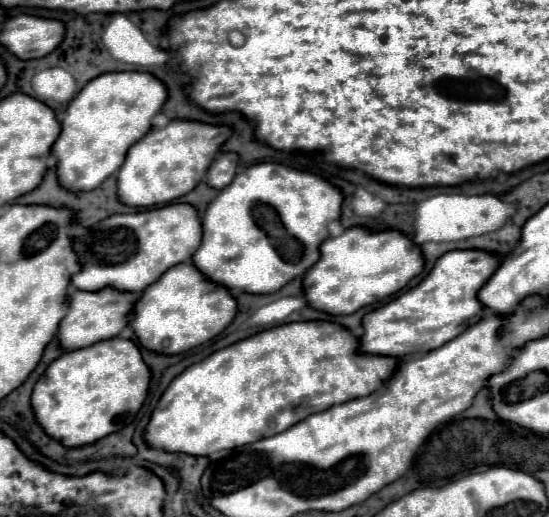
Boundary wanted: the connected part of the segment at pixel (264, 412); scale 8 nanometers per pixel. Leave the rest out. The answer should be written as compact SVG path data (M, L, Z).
M307 321L279 325L219 349L207 359L179 373L157 401L143 437L145 443L153 449L209 457L217 451L235 449L239 445L259 441L261 437L281 433L283 429L303 421L303 417L329 409L331 405L373 393L375 387L379 387L383 381L389 381L391 373L395 373L395 363L397 359L393 357L359 353L357 337L353 337L345 327L337 323Z

